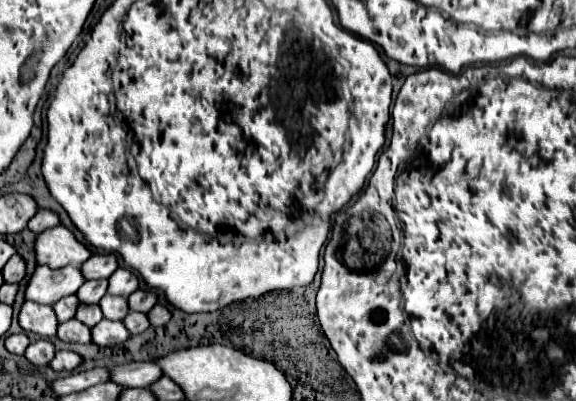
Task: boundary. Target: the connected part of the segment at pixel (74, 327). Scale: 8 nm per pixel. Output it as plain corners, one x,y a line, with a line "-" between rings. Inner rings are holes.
69,319
57,327
57,337
67,343
91,343
91,333
87,325
77,319

